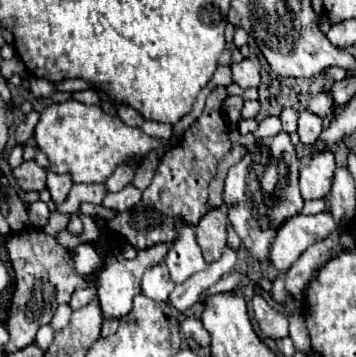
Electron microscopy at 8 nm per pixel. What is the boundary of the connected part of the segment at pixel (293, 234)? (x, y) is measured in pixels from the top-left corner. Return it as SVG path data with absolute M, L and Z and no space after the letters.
M321 212L315 216L295 214L293 218L287 218L281 224L281 230L277 230L277 238L273 238L273 246L271 246L271 260L275 268L281 272L271 288L271 296L275 300L285 304L285 272L307 250L307 246L329 236L335 228L337 228L337 222L327 212Z

